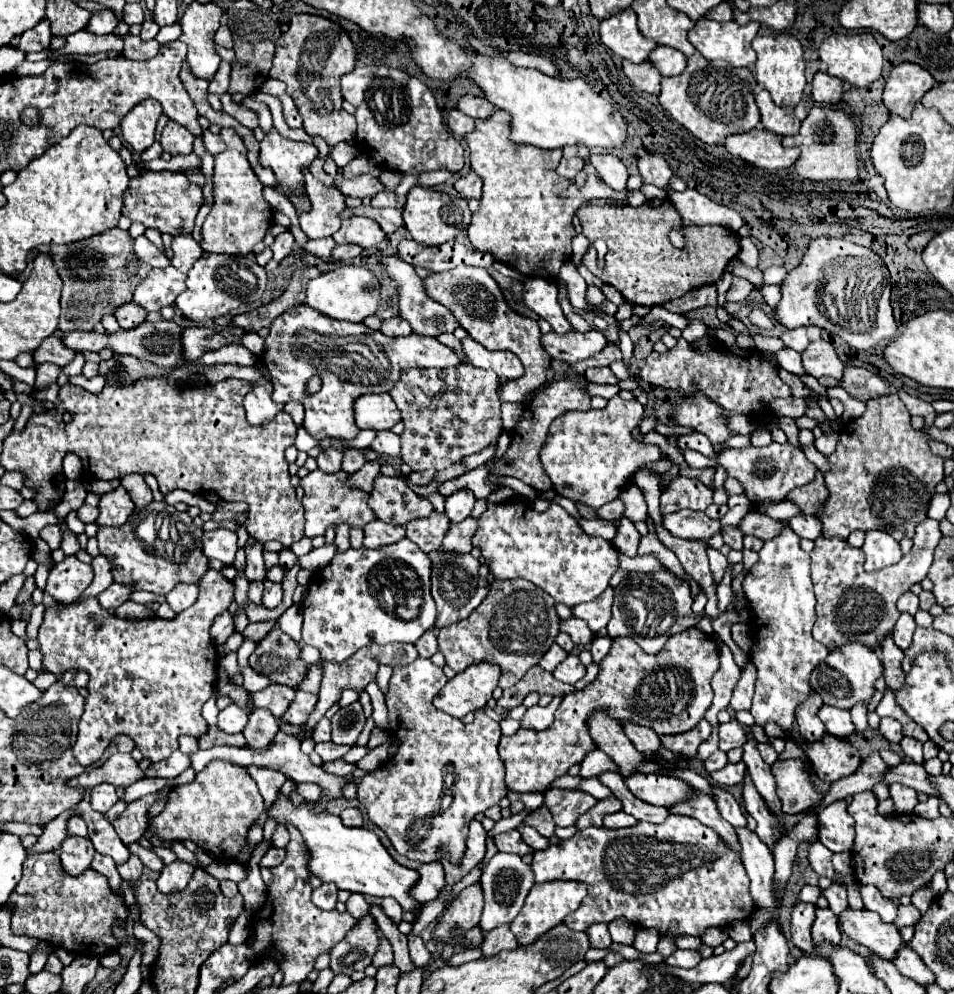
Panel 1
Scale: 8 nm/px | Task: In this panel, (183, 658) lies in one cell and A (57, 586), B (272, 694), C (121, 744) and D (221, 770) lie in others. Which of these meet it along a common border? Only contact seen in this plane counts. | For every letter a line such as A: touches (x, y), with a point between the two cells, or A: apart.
A: touches (69, 604)
B: apart
C: touches (112, 740)
D: apart

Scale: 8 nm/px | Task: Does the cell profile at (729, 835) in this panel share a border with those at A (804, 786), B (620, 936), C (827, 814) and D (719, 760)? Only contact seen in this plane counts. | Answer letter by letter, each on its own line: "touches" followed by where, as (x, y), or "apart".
A: apart
B: apart
C: apart
D: apart

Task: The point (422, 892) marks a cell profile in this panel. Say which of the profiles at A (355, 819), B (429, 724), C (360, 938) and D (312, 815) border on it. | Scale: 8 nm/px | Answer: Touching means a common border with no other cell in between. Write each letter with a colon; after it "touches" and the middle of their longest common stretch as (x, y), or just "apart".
A: apart
B: touches (430, 862)
C: apart
D: touches (412, 887)

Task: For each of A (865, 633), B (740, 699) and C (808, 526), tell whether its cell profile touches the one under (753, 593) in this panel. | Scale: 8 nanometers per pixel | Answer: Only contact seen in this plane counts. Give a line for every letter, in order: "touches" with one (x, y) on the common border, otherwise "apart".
A: touches (814, 606)
B: touches (754, 682)
C: touches (793, 531)

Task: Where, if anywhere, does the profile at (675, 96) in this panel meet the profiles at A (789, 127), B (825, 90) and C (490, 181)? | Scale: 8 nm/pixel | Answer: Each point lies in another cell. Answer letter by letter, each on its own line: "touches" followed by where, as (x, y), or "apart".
A: touches (757, 107)
B: apart
C: apart

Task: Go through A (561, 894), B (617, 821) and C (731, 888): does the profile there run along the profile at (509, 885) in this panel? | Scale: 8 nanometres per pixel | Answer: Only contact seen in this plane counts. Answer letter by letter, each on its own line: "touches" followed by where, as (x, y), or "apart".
A: touches (523, 904)
B: apart
C: touches (532, 873)

